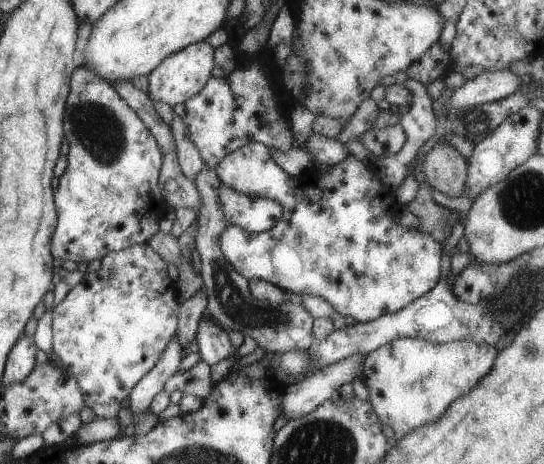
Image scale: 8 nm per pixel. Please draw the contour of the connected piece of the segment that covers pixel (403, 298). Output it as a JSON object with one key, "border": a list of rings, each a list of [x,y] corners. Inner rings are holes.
{"border":[[[247,142],[245,145],[234,149],[227,155],[224,155],[218,164],[214,167],[215,173],[219,178],[221,185],[236,191],[239,194],[248,195],[251,198],[269,198],[271,201],[276,201],[282,207],[281,217],[273,224],[273,227],[260,231],[259,233],[249,233],[242,230],[241,227],[235,224],[225,226],[225,229],[219,236],[221,251],[225,259],[231,264],[235,271],[239,272],[247,281],[260,279],[277,287],[280,287],[286,293],[298,293],[299,295],[309,294],[312,296],[322,297],[339,315],[342,317],[353,317],[357,322],[366,322],[374,320],[383,314],[390,314],[426,291],[429,291],[439,279],[439,261],[441,261],[441,242],[435,241],[431,234],[427,232],[419,232],[417,229],[407,228],[395,222],[395,216],[401,209],[401,205],[395,200],[395,190],[386,186],[376,174],[375,165],[369,161],[359,161],[352,154],[347,154],[339,163],[334,163],[332,166],[320,167],[311,165],[306,167],[303,173],[292,176],[286,174],[272,159],[269,153],[269,148],[261,142]]]}

